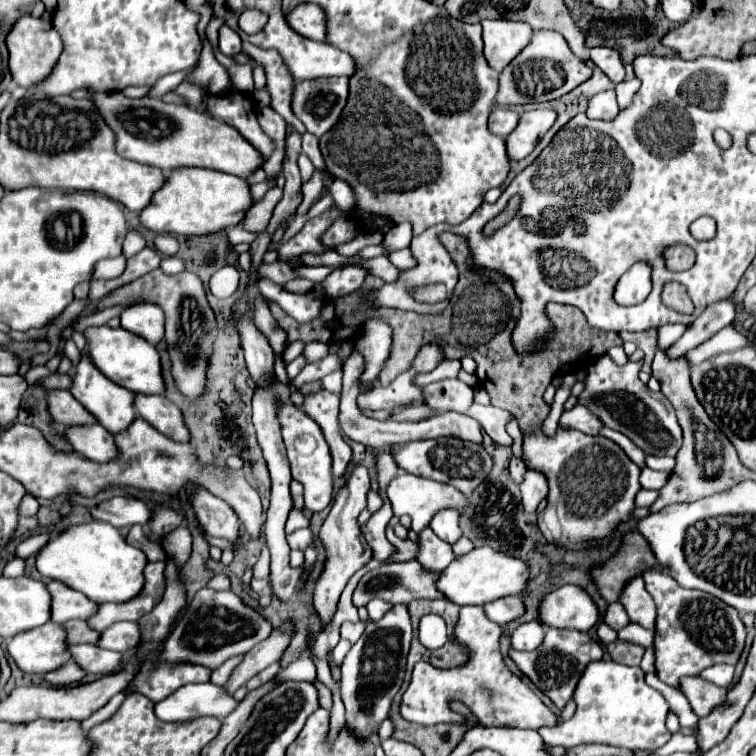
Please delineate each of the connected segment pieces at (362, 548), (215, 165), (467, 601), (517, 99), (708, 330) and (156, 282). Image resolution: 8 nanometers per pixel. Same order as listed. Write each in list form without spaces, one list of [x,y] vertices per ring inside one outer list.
[[[359,463],[353,467],[345,485],[337,491],[331,511],[329,511],[323,527],[319,529],[319,539],[325,547],[325,561],[323,561],[323,571],[319,573],[319,579],[315,583],[313,607],[323,625],[331,623],[331,619],[337,611],[337,601],[339,601],[341,591],[345,589],[349,577],[371,559],[371,549],[365,543],[361,527],[357,523],[357,515],[367,507],[367,489],[369,489],[369,467],[365,463]]]
[[[121,91],[95,93],[93,101],[117,135],[117,153],[125,159],[153,165],[171,173],[179,167],[203,167],[237,177],[251,177],[263,167],[263,155],[231,125],[193,107],[163,103],[161,99],[129,99]]]
[[[475,547],[471,553],[457,557],[447,569],[441,571],[437,589],[457,605],[485,605],[499,597],[521,595],[523,589],[527,589],[527,581],[529,569],[525,561],[491,547]]]
[[[537,31],[533,35],[533,41],[503,69],[499,77],[499,93],[497,103],[499,105],[521,105],[521,103],[539,103],[539,101],[551,101],[567,95],[571,89],[581,85],[591,77],[593,69],[585,65],[579,57],[573,55],[567,41],[555,33],[555,31]]]
[[[729,299],[717,301],[713,305],[709,305],[693,323],[691,327],[687,327],[687,331],[683,333],[683,337],[671,345],[671,349],[667,353],[671,353],[671,357],[679,357],[691,349],[695,349],[697,345],[701,345],[703,341],[707,341],[709,337],[713,337],[717,331],[721,331],[723,327],[727,327],[735,317],[735,303]]]
[[[155,269],[137,281],[131,281],[111,295],[107,295],[99,307],[111,307],[119,303],[157,303],[165,311],[165,341],[169,345],[169,355],[173,363],[173,377],[177,387],[187,397],[199,397],[205,391],[205,371],[207,359],[213,353],[213,341],[217,335],[215,315],[205,299],[205,289],[201,279],[195,273],[177,273],[165,275],[161,269]]]

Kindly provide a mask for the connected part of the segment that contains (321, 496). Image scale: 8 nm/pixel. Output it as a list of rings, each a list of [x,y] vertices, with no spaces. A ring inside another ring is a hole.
[[[285,403],[279,409],[279,421],[283,431],[283,441],[287,447],[287,457],[291,463],[291,475],[305,487],[305,507],[311,513],[323,511],[333,499],[333,475],[331,475],[331,453],[319,425],[307,417],[301,409]]]

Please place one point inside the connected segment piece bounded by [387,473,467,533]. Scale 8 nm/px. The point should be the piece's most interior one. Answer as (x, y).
(420, 498)

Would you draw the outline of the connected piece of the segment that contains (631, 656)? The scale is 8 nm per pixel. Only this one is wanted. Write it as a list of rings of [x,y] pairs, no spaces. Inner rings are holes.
[[[623,641],[605,645],[605,649],[611,655],[611,659],[621,663],[621,665],[639,665],[641,659],[643,659],[643,653],[645,653],[643,647],[629,645],[629,643],[623,643]]]

